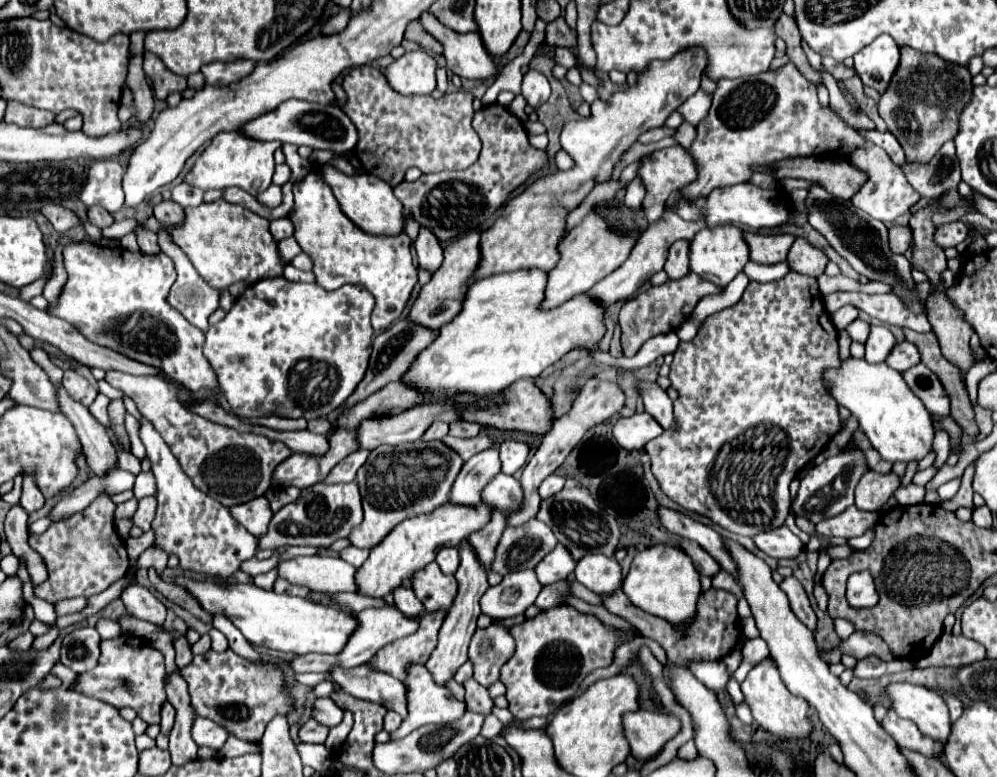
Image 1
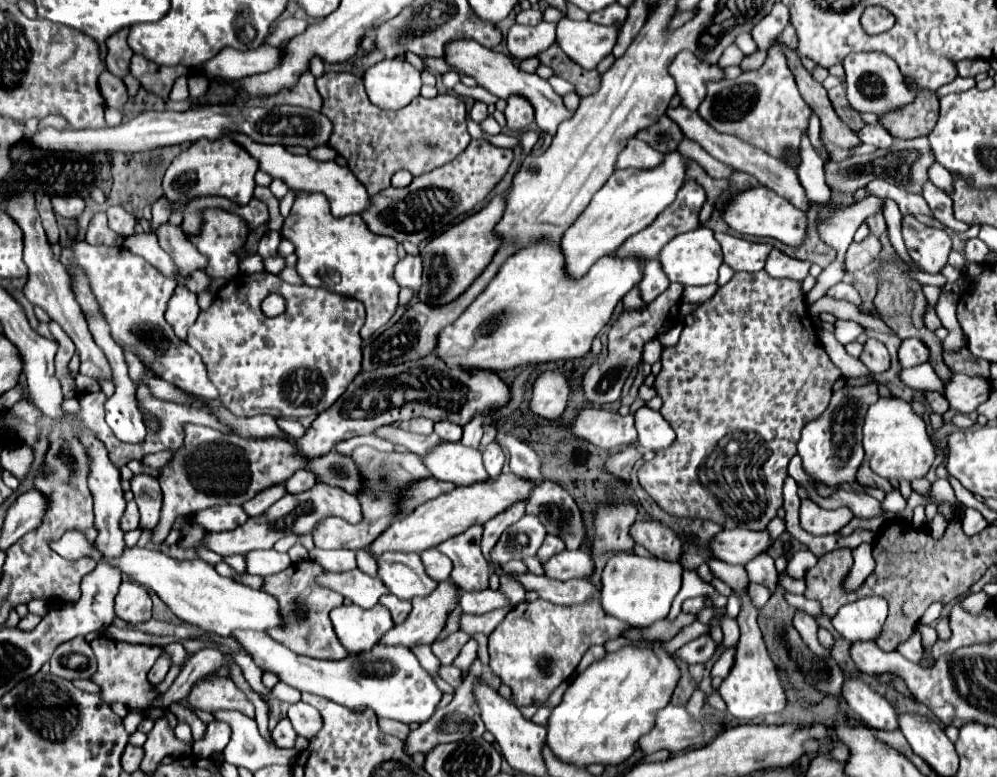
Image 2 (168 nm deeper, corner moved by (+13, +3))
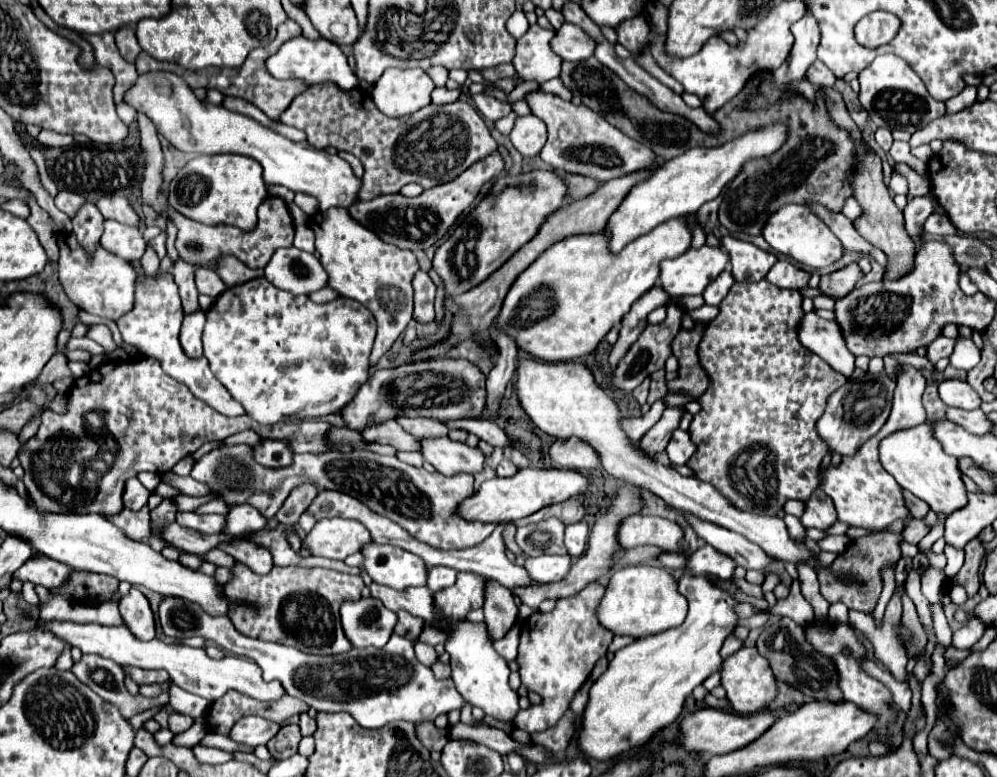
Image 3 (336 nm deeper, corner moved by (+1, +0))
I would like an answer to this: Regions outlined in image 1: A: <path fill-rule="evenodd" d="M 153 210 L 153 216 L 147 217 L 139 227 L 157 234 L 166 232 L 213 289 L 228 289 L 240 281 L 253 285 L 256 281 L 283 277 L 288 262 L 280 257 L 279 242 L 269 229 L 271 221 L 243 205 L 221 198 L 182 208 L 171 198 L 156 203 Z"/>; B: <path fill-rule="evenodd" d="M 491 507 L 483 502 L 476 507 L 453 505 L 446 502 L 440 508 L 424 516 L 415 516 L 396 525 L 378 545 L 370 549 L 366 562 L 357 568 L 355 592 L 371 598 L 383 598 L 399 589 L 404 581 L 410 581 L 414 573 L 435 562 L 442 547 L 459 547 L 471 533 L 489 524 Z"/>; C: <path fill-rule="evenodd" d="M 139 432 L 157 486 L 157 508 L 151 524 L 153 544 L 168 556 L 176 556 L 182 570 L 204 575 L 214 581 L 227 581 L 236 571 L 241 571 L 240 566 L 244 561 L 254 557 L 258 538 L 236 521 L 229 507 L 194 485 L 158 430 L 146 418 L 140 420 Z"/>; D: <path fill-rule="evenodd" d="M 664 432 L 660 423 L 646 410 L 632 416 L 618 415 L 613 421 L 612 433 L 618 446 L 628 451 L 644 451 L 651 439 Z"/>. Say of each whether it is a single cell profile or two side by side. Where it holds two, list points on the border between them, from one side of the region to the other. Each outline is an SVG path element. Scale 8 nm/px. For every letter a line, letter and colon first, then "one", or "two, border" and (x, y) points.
A: two, border (184, 208), (183, 218), (178, 223), (165, 223), (153, 216)
B: one
C: one
D: one

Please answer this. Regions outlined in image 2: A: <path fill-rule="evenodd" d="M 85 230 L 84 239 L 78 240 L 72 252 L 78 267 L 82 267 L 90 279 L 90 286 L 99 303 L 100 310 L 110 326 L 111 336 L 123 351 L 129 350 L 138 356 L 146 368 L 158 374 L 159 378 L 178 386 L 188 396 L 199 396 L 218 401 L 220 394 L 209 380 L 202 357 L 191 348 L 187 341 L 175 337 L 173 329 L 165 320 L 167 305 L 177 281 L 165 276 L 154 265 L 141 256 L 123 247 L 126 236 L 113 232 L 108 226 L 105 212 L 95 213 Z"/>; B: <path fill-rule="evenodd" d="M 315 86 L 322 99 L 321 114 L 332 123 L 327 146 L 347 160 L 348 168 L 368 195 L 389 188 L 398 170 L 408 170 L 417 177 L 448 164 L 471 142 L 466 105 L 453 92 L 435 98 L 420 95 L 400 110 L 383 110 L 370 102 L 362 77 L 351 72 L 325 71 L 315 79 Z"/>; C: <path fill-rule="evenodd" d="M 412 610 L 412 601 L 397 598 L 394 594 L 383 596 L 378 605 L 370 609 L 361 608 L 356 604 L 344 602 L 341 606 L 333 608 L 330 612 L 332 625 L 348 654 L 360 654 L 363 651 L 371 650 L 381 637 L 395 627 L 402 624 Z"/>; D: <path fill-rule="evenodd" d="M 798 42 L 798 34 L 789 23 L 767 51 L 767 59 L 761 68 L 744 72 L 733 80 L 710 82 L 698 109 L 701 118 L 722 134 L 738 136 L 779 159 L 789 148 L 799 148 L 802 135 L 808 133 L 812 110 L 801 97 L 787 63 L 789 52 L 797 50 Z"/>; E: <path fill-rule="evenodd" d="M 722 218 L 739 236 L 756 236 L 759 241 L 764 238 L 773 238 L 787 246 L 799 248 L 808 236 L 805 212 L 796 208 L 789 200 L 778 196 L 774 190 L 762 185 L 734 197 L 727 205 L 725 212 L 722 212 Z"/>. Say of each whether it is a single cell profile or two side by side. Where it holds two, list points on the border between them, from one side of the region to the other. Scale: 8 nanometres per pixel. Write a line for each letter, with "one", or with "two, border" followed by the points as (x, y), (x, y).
A: two, border (84, 238), (91, 244), (102, 243), (110, 246), (121, 246)
B: one
C: two, border (381, 602), (381, 605), (396, 624)
D: one
E: one

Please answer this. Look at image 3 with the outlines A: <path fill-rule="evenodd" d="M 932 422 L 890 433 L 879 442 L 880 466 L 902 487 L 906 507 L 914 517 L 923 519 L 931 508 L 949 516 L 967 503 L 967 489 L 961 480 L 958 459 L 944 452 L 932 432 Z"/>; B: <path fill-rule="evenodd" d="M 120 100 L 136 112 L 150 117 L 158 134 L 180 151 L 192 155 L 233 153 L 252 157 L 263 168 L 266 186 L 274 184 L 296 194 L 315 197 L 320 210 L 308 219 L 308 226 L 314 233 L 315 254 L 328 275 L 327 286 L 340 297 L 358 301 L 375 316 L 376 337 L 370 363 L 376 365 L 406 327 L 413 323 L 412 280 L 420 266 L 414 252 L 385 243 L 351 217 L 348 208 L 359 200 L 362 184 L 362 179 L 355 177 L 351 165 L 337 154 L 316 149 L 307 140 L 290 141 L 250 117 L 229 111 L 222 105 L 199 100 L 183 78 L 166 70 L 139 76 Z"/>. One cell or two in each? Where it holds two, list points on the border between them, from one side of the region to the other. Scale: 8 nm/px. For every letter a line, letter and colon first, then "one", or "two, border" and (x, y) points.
A: two, border (902, 490), (905, 489), (912, 492), (929, 508)
B: two, border (347, 208), (332, 207), (326, 211), (319, 210)

